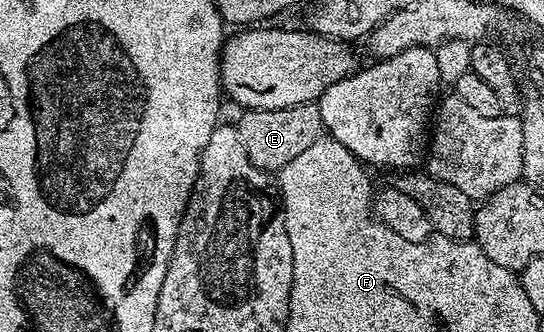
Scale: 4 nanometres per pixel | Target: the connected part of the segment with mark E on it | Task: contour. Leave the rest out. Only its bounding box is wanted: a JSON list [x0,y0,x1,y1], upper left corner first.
[235,102,325,172]

